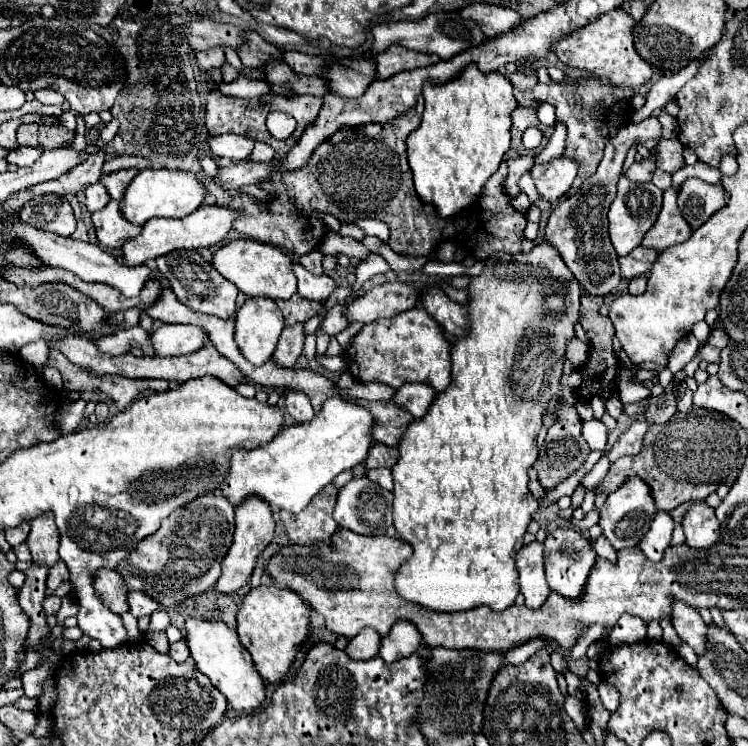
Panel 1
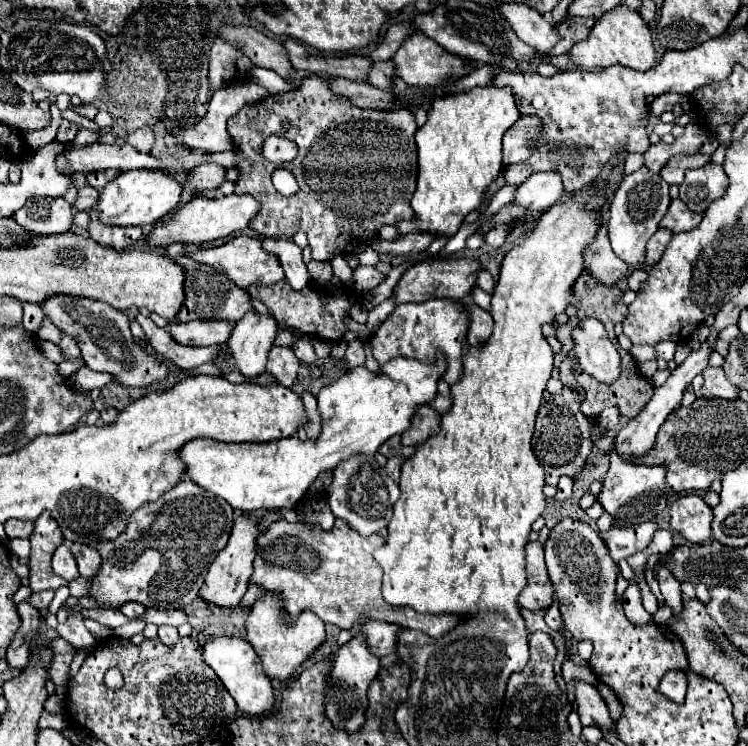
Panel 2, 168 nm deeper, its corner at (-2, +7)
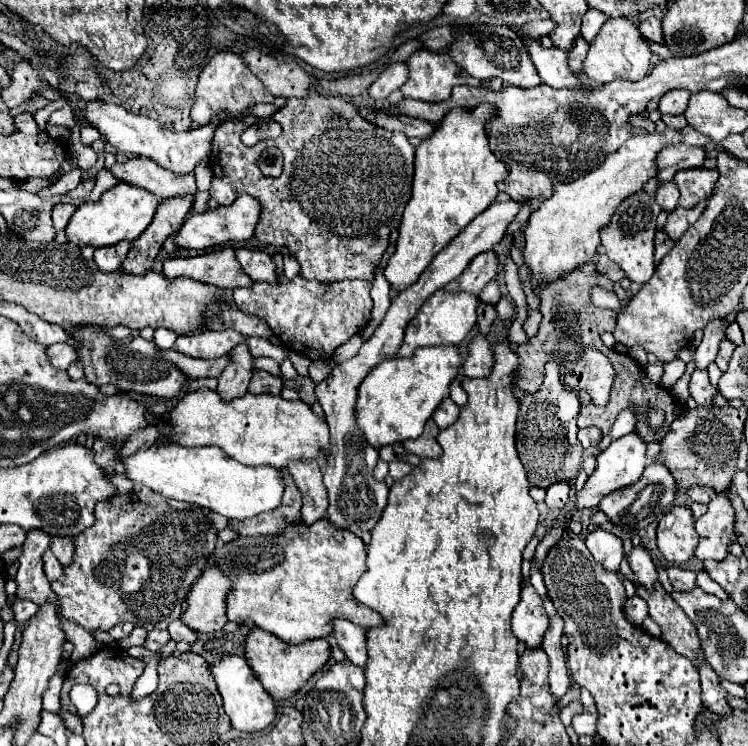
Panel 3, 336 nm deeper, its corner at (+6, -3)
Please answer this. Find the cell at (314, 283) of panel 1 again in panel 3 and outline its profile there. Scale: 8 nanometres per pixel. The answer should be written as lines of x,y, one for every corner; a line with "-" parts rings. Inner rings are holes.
234,248
236,260
240,262
242,270
254,280
254,282
276,282
276,266
272,262
272,256
258,250
248,248

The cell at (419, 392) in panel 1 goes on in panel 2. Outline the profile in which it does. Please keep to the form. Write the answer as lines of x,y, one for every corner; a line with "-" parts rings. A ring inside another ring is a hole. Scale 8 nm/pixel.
444,380
438,382
438,394
436,394
436,398
434,398
432,402
428,402
428,406
432,406
434,410
438,410
438,414
444,414
444,412
452,406
450,386
448,386

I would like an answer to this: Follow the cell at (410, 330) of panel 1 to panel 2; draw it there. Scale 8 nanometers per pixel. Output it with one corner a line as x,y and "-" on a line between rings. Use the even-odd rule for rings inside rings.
426,300
420,304
398,304
394,312
376,328
376,332
368,338
368,344
372,348
372,356
386,364
398,356
414,358
424,364
436,362
436,352
440,350
446,358
446,372
444,380
446,384
454,384
460,378
460,362
462,362
462,344
468,330
468,312
460,306
456,300

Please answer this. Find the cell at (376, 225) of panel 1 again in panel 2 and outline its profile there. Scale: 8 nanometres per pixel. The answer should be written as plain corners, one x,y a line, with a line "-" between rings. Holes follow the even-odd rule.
476,86
436,98
426,124
416,132
418,186
410,202
416,220
397,223
399,232
454,236
466,214
480,206
488,184
502,172
502,136
518,118
508,86

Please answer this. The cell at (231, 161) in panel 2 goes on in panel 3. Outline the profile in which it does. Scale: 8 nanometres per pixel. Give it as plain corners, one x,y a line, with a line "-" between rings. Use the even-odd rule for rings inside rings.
130,158
126,164
112,166
110,172
126,184
132,184
132,186
152,192
154,196
158,196
158,200
166,200
172,196
196,194
194,174
178,176
174,172
164,170
154,160

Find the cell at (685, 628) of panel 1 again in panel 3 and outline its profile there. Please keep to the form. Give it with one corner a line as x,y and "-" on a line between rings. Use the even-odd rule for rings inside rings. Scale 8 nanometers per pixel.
634,546
628,556
626,556
628,564
630,564
630,570
634,572
636,580
640,584
644,584
648,590
654,588
654,582
658,582
658,576
656,576
656,568
652,564
652,558
650,554
646,552
646,548
642,546

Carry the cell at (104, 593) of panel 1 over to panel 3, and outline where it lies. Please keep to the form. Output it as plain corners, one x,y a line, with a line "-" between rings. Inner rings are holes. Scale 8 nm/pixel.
52,536
52,540
50,540
50,550
52,550
54,556
62,562
62,566
72,564
74,542
72,542
70,538
58,538
58,536

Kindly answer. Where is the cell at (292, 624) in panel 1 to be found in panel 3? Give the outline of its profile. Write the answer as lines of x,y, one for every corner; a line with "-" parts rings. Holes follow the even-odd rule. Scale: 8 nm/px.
252,628
246,640
246,660
256,672
264,690
268,690
274,700
292,698
308,682
308,678
312,678
328,662
330,652
332,652
332,646
326,638
318,638
318,640
292,646
292,644
284,644
282,640
276,640
276,636
260,628

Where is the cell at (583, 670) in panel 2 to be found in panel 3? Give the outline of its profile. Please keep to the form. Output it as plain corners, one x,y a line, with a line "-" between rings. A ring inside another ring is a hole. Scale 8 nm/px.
580,700
569,703
566,707
560,711
560,719
564,726
570,727
572,724
572,718
583,712
583,706

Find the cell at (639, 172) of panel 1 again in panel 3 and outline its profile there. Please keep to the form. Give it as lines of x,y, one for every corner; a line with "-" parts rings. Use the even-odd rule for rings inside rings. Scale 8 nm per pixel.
676,144
670,148
664,148
658,158
658,182
670,182
672,176
680,170
702,166
706,160
706,150
702,146
688,146
688,144

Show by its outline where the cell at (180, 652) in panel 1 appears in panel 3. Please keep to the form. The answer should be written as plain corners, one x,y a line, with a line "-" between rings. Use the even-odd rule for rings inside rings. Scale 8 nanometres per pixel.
152,630
152,632
148,634
148,638
146,638
144,648
148,648
148,650
156,652
156,650
160,650
168,640
170,640
168,630

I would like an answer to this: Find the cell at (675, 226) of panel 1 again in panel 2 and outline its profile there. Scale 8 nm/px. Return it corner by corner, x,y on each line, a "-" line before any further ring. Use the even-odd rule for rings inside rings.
676,198
670,202
670,208
668,208
668,214
664,216
664,222
660,222
660,228
666,228
670,232
688,232
688,230
694,230
698,224
700,224
702,216
700,214
694,214
692,210
686,208
686,204

